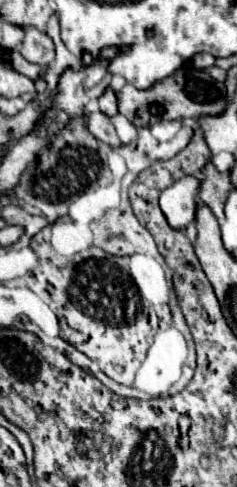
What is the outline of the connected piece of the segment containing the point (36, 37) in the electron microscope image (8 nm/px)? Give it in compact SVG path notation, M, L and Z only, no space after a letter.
M34 26L24 28L24 40L20 46L20 54L34 64L48 66L54 60L54 44L48 34L36 30Z

